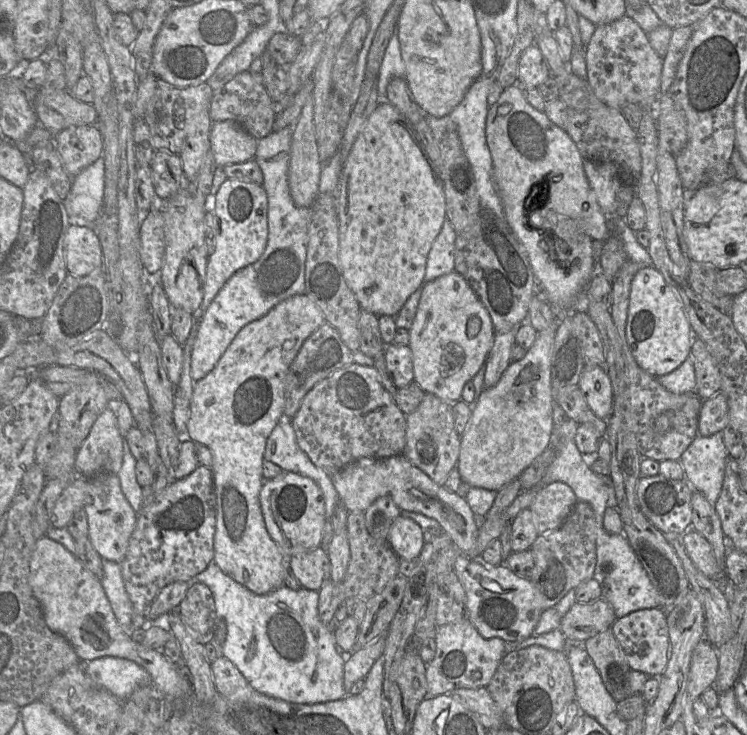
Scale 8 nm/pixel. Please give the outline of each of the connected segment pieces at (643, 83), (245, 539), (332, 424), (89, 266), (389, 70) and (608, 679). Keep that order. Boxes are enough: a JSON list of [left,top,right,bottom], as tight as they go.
[[584,16,663,109],[187,293,326,595],[291,362,406,476],[64,225,102,277],[377,26,406,99],[583,629,630,703]]

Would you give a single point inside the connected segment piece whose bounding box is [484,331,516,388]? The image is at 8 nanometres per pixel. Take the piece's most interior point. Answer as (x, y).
(498, 359)

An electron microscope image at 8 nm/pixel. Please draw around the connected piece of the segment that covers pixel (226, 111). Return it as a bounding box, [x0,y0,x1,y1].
[209,71,276,140]

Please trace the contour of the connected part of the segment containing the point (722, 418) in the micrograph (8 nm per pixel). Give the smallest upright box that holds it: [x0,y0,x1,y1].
[698,391,729,436]

